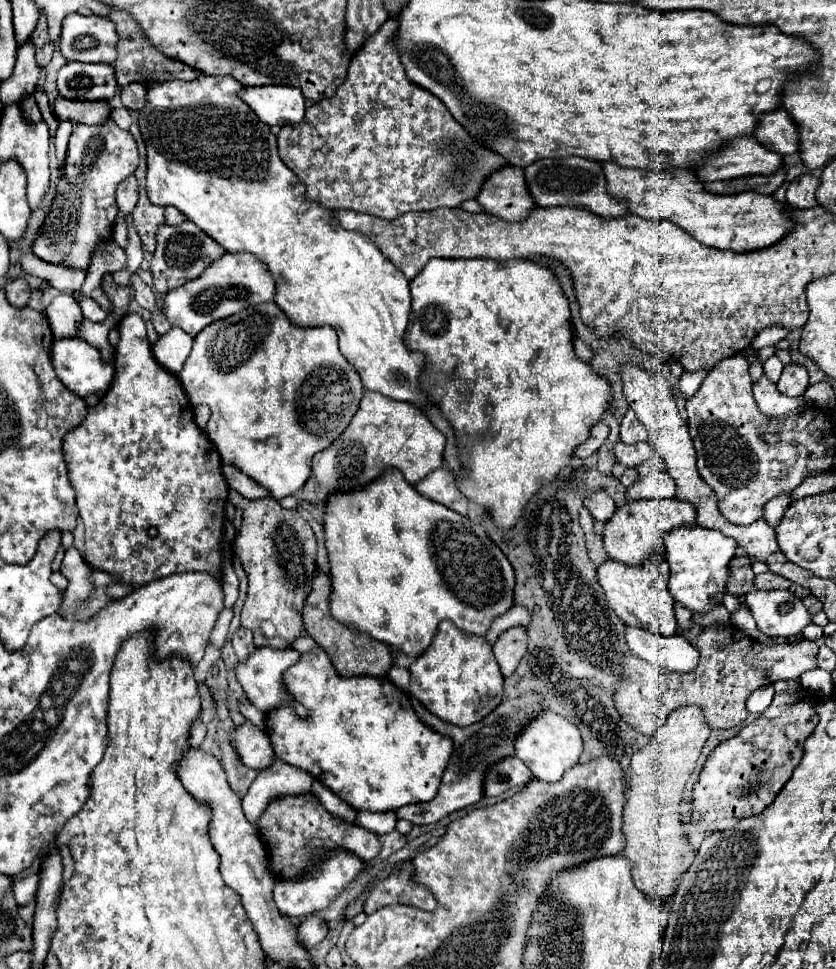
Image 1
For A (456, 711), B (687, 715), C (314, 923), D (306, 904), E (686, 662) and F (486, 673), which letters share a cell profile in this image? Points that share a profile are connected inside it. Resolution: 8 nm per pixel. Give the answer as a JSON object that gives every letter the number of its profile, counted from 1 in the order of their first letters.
{"A":1,"B":2,"C":3,"D":4,"E":5,"F":1}

